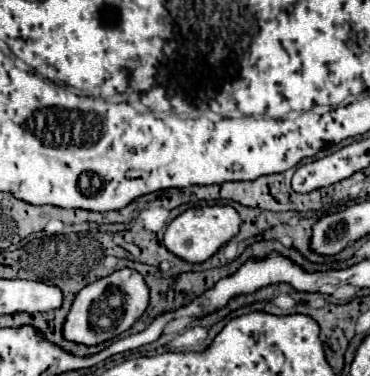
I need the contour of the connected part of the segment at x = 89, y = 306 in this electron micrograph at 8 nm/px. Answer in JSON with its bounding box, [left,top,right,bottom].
[62,270,148,346]

